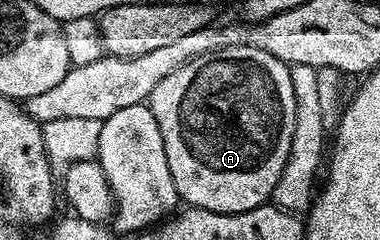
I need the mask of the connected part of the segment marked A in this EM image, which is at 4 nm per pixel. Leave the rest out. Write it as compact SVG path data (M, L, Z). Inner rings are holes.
M241 45L200 55L156 83L148 104L164 135L172 183L187 206L243 213L273 198L296 131L290 68L266 50Z

